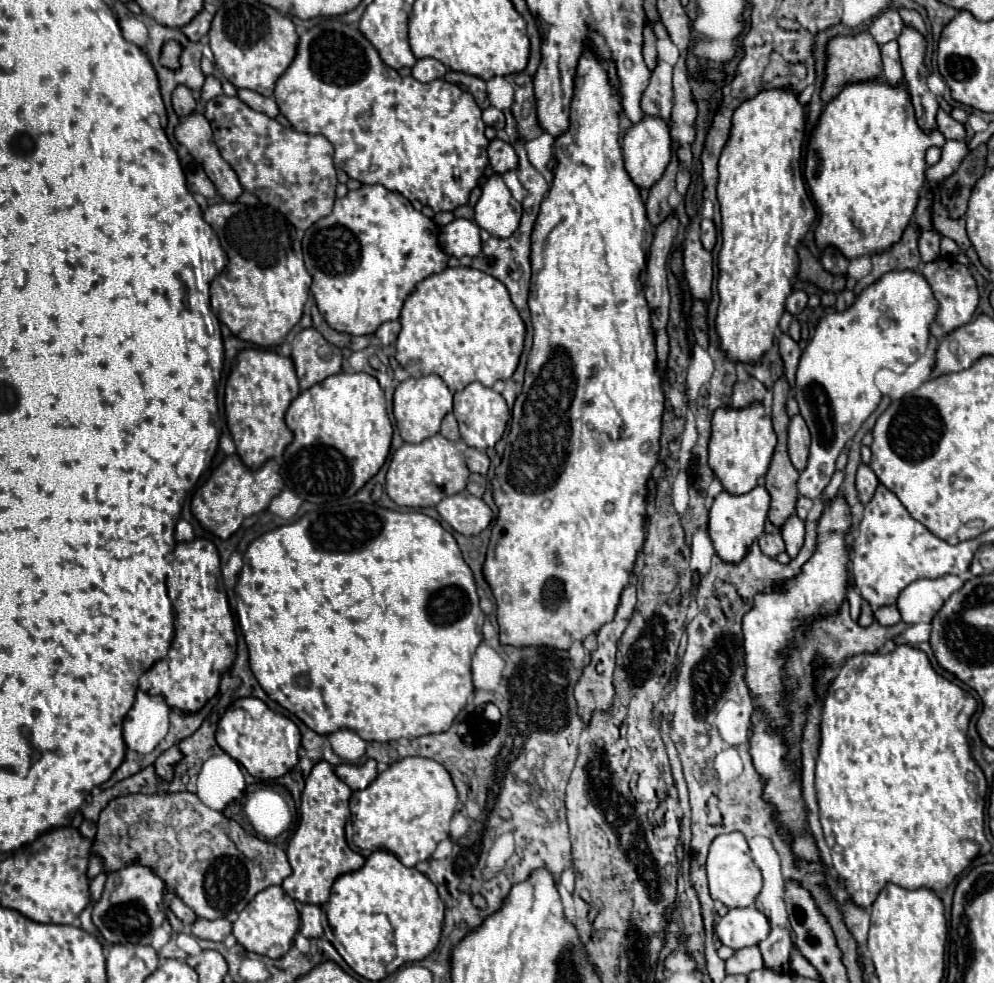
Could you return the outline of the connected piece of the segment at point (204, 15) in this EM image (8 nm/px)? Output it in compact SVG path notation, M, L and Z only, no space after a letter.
M205 9L201 13L195 15L195 19L191 23L187 23L181 31L191 39L191 41L199 41L207 31L209 31L209 25L211 25L211 19L213 15L207 13Z

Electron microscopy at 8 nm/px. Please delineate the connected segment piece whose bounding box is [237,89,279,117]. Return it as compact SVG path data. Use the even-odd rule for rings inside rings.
M239 89L239 91L237 91L237 97L239 97L245 105L249 105L251 109L255 109L255 111L259 111L259 113L265 113L265 115L269 115L269 117L277 117L277 113L279 113L277 103L275 103L273 97L263 97L263 95L253 93L253 91L249 91L249 89Z

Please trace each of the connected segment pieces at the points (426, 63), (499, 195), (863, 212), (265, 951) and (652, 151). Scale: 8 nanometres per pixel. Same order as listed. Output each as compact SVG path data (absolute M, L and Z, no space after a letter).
M431 57L425 59L417 59L417 63L413 65L413 77L421 83L429 83L433 79L441 79L447 73L447 67Z
M491 175L475 205L475 221L493 237L511 237L521 219L521 203L511 197L501 175Z
M885 79L845 83L839 95L823 107L805 153L803 175L813 201L819 207L819 225L815 229L817 247L823 249L825 245L837 245L837 249L849 259L889 249L889 245L901 237L901 229L913 219L919 195L925 187L927 149L933 146L942 148L945 141L943 133L937 129L925 133L917 125L915 109L903 79L897 85L889 85Z
M267 887L255 895L255 899L239 913L239 919L233 923L233 935L247 951L265 955L271 959L283 957L293 945L295 933L299 931L299 909L295 901L279 887Z
M643 115L639 123L633 123L625 135L623 135L623 157L625 157L625 169L631 175L633 183L637 187L647 187L661 177L665 171L665 165L669 165L671 157L671 137L667 133L667 123L665 119L657 115Z

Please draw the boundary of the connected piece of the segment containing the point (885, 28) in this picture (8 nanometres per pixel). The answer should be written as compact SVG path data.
M885 9L881 15L877 15L871 25L869 25L869 33L875 37L875 41L879 45L883 45L885 41L891 41L891 39L897 39L899 33L901 33L901 25L903 25L903 19L899 17L897 9Z

